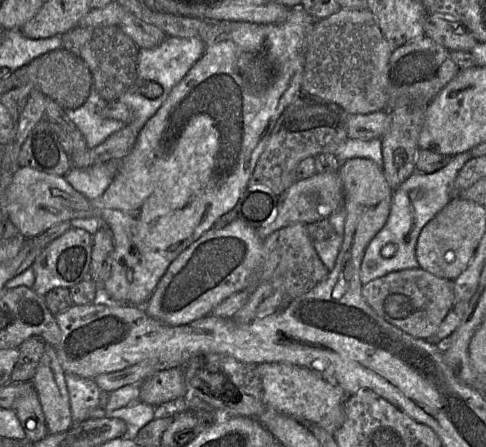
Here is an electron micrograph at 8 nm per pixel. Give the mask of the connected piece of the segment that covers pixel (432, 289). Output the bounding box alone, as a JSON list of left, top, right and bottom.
[362,269,454,337]

